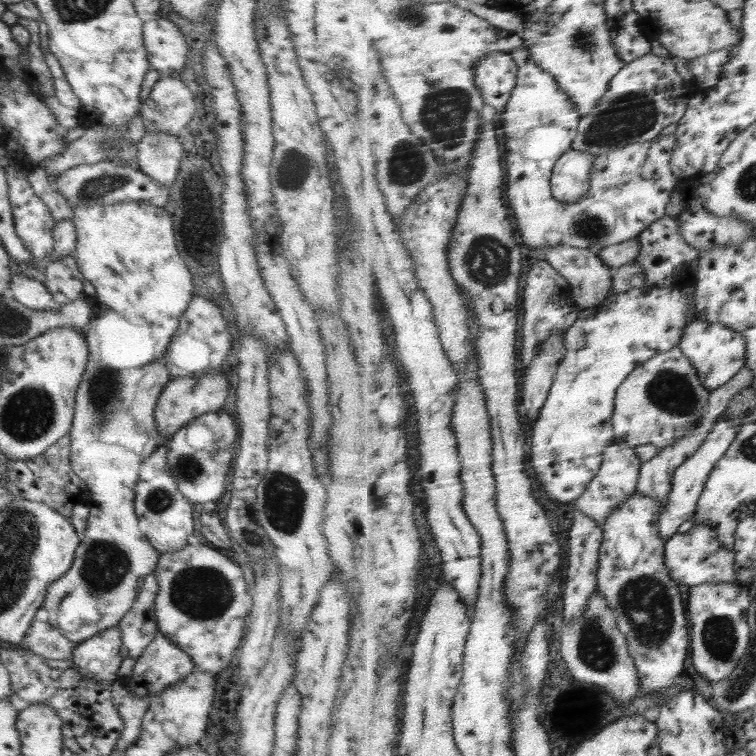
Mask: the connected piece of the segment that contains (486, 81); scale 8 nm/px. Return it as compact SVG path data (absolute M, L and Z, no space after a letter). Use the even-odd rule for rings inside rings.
M492 52L478 68L479 89L487 100L503 116L516 88L520 72L519 62L511 53Z

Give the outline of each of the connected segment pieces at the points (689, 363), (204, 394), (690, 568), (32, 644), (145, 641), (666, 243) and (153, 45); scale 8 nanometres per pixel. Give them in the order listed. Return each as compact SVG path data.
M680 347L661 352L634 370L619 388L615 408L615 442L635 449L643 444L655 444L660 449L671 447L671 444L687 438L699 427L710 402L711 389L703 383L699 369L695 368L695 361L690 360Z
M220 368L215 370L215 372L209 372L202 376L171 377L158 397L154 413L157 433L160 439L159 445L164 441L164 438L171 438L179 428L182 428L187 422L197 416L224 410L222 404L226 402L226 396L228 396L228 380L220 372Z
M695 524L687 533L677 533L667 542L667 565L671 568L672 576L690 587L706 583L741 583L737 577L736 561L737 552L720 541L714 525Z
M33 619L30 628L18 644L42 658L52 660L70 660L76 645L76 642L68 640L48 621L43 622L36 619Z
M145 576L140 583L134 605L117 624L121 632L121 641L126 646L130 658L137 659L155 639L157 624L153 618L153 605L158 590L160 587L156 576Z
M666 215L657 220L647 231L639 235L642 245L640 256L635 261L644 267L649 287L686 289L697 284L697 271L700 267L701 249L694 248L682 236L678 219Z
M156 15L146 17L143 23L143 42L148 53L151 69L156 69L160 76L168 77L173 71L180 71L184 67L188 54L188 38L178 29L178 26L166 18Z

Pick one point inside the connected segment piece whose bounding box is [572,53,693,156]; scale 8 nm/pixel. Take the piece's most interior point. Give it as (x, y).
(648, 95)

